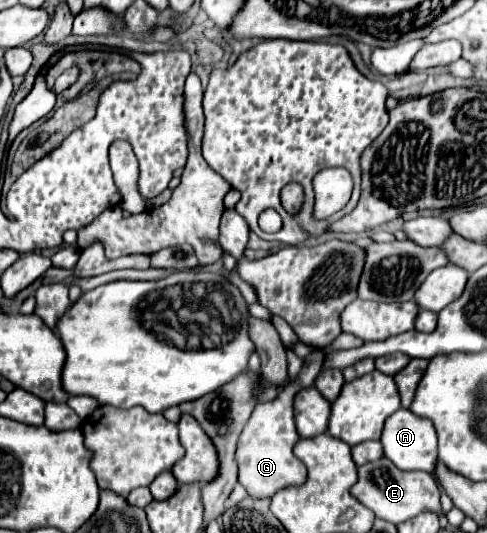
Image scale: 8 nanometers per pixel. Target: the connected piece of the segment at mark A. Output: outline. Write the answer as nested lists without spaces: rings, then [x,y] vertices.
[[[409,409],[395,411],[387,421],[381,435],[381,443],[385,449],[385,457],[391,459],[403,471],[429,471],[435,473],[437,467],[437,431],[433,431],[433,423],[429,419],[413,415]]]

